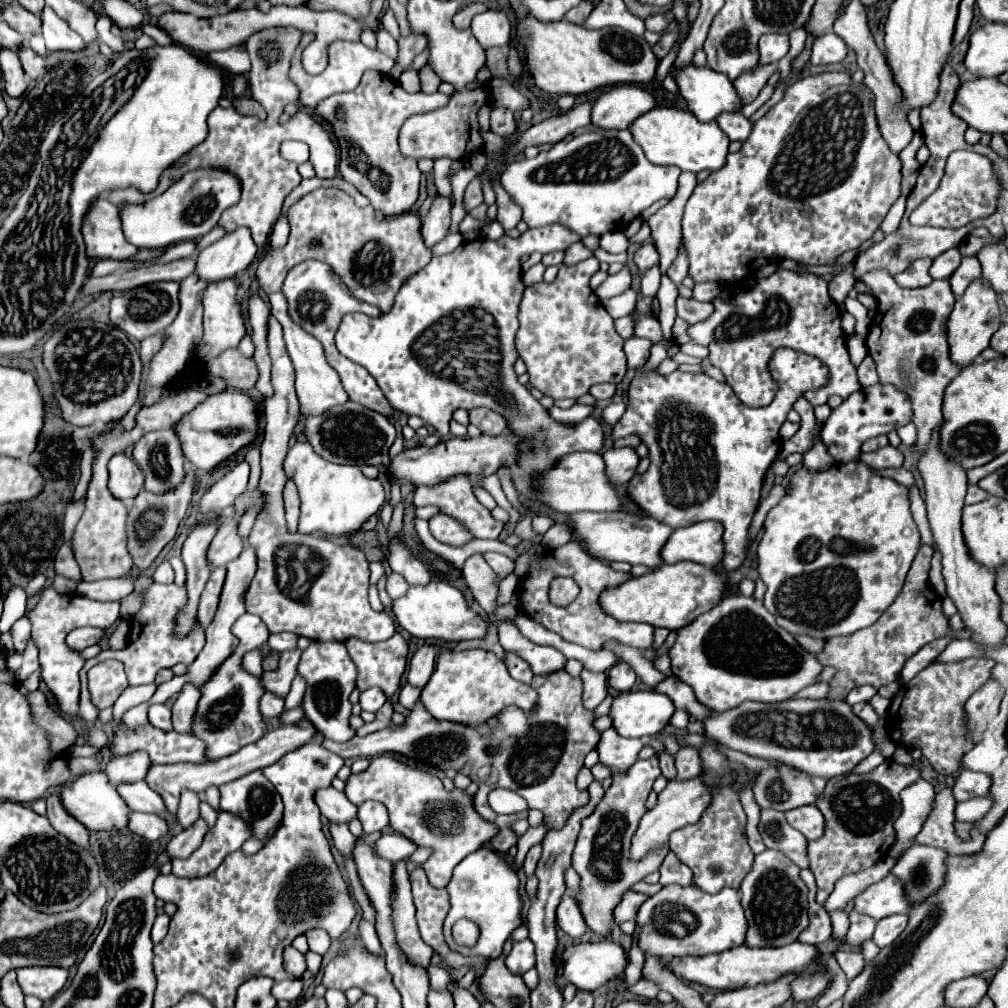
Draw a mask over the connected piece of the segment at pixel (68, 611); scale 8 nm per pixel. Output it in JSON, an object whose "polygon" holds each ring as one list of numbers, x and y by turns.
{"polygon":[[52,586,40,592,36,606,28,612,28,620,32,622,32,640,40,652,38,660,42,666,42,680,46,682,48,690,54,694,58,710,74,720,80,718,78,716,78,698,80,698,78,672,82,670,86,658,82,658,80,652,68,648,66,636,70,630,80,626,108,628,116,622,118,612,120,612,120,602,98,602,80,594,58,594]]}

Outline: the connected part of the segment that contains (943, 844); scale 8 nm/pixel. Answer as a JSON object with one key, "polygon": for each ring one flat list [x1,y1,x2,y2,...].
{"polygon":[[952,788,940,790,934,800,934,812,930,813,920,834,914,838,914,842,938,846,952,854,980,854,984,836,980,836,978,840,968,840,968,842,958,840,954,826,952,826,955,806,956,800,952,796]]}

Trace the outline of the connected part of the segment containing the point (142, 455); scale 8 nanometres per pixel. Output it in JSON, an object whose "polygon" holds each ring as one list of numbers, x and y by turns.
{"polygon":[[154,430,144,434,140,442,134,446,134,460,146,474,146,490,150,492,164,492,178,486,184,478,184,454,180,452,180,440,174,430]]}

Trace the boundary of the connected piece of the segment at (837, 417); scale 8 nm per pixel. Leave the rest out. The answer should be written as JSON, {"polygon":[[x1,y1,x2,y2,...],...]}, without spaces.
{"polygon":[[874,384,866,388,866,394,858,390,850,394,838,408,832,410,832,414,828,416,828,420,820,430,820,440,836,462,850,462,858,458,860,446,868,438,888,434,892,428,900,428,902,424,908,424,910,418,912,418,912,402,904,392,896,390,890,384,886,386]]}

